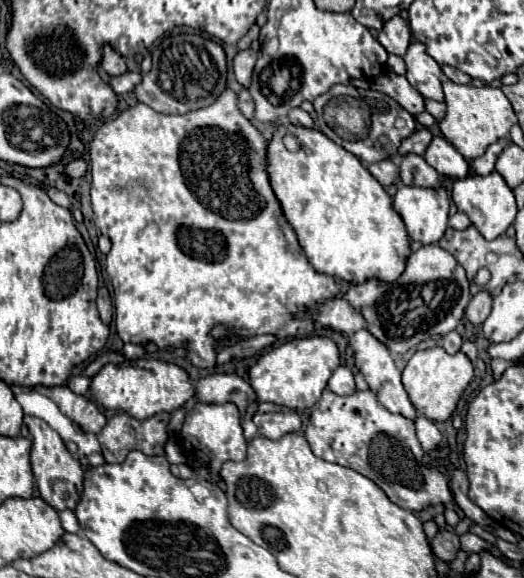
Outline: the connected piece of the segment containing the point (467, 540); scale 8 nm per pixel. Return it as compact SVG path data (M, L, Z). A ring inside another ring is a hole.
M469 531L465 535L461 535L459 541L461 541L461 549L467 553L467 557L471 557L473 553L479 553L483 549L491 549L491 545L487 541L483 541L481 537L477 537L477 535L469 533Z

